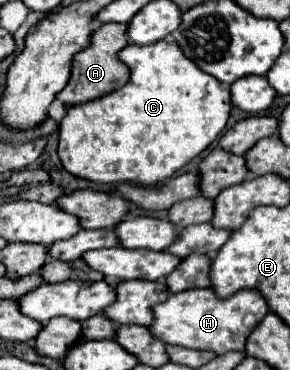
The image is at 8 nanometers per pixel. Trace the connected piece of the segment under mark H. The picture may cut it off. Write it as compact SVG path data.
M193 288L171 294L157 310L153 328L155 338L165 344L195 348L195 350L213 350L217 354L225 354L231 350L245 350L245 340L253 332L253 328L269 314L269 306L261 292L257 290L239 290L229 298L219 298L211 288Z

